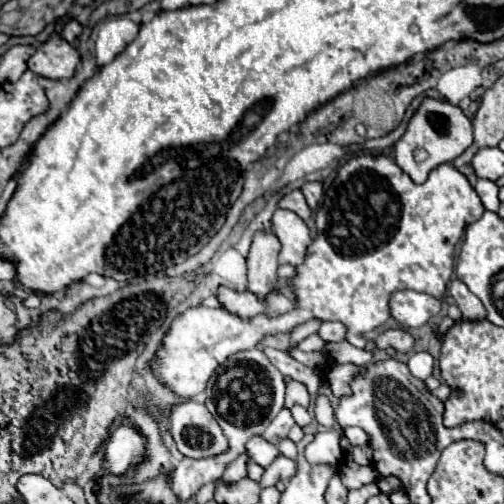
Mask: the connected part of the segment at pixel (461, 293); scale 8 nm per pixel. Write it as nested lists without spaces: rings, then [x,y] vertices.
[[[453,280],[449,284],[449,292],[455,298],[459,310],[463,312],[463,320],[481,320],[481,318],[485,318],[481,300],[473,292],[469,292],[469,288],[461,280]]]

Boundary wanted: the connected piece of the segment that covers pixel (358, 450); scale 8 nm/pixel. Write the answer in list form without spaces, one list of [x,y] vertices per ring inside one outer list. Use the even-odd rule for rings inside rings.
[[[366,444],[363,446],[357,446],[353,449],[353,461],[361,466],[370,465],[372,462],[372,448]]]

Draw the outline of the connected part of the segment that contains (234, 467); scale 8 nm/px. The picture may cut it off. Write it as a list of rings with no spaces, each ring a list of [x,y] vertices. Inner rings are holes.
[[[241,454],[239,460],[235,460],[233,464],[229,464],[229,468],[223,474],[223,482],[235,482],[247,476],[247,454]]]

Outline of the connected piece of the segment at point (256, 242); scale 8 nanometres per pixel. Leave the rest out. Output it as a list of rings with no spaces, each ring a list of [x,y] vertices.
[[[271,230],[255,232],[247,256],[247,288],[259,298],[267,296],[271,290],[277,290],[277,254],[279,238]]]

